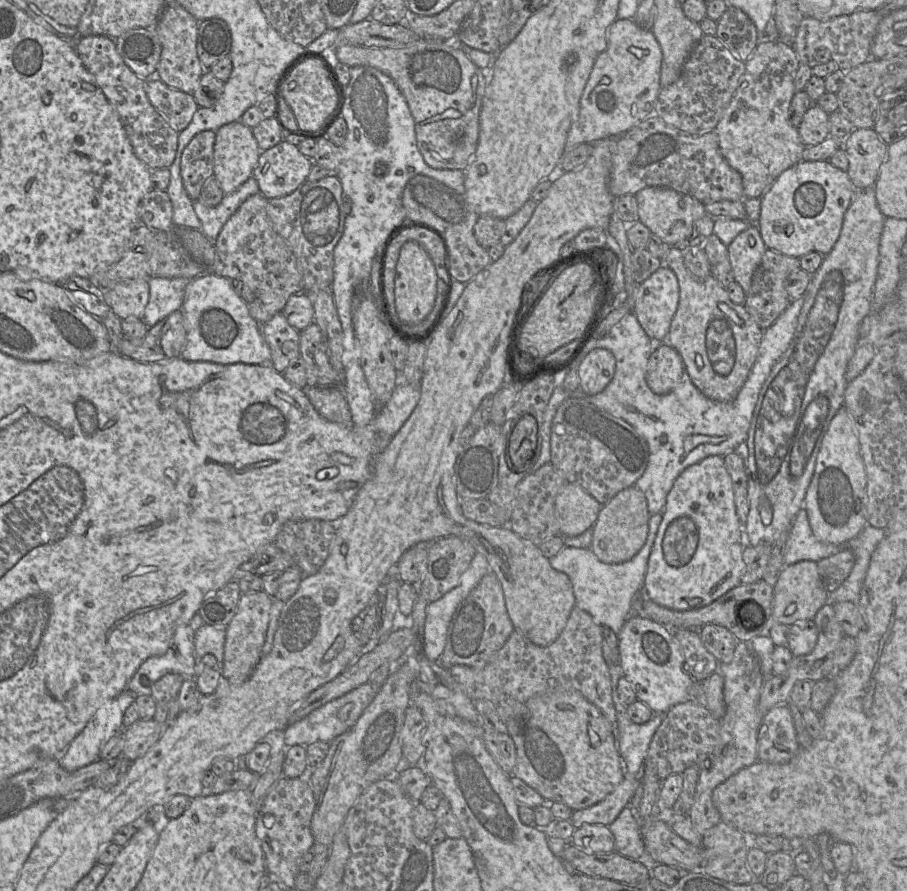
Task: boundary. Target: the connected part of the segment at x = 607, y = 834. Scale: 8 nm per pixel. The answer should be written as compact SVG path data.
M586 824L575 829L569 841L573 846L588 854L615 852L615 839L608 826Z

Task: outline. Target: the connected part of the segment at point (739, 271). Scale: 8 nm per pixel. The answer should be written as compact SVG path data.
M751 224L745 231L737 235L728 246L728 256L734 281L741 286L746 294L766 250L767 247L757 224Z

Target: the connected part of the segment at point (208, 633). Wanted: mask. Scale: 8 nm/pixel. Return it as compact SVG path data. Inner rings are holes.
M203 624L195 630L194 657L197 668L201 667L201 660L206 654L212 654L220 666L223 663L226 627L215 627Z

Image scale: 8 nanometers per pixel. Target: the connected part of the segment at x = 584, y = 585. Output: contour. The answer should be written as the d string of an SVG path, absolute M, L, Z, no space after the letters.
M662 514L652 515L648 523L648 534L641 550L629 561L620 564L601 562L590 548L564 546L555 556L549 558L552 568L568 576L572 583L576 606L586 611L600 626L608 626L619 634L631 615L634 595L644 591L644 580Z

